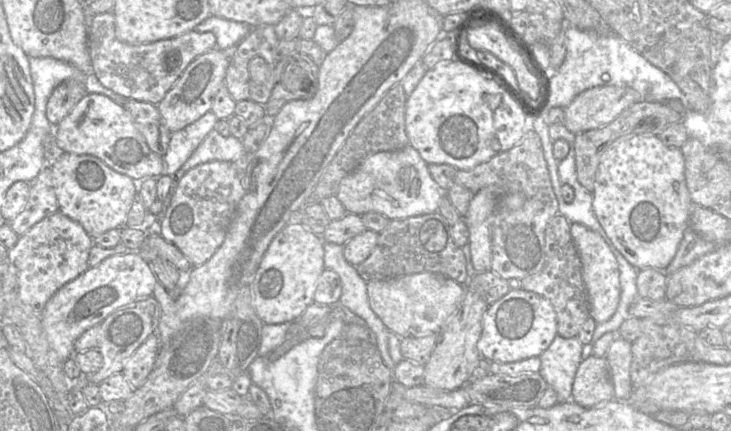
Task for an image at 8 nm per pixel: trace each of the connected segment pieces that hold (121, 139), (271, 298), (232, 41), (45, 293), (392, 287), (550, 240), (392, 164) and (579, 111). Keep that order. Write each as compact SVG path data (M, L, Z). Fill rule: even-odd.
M86 93L70 113L54 126L53 140L58 152L95 156L114 171L137 183L149 177L158 178L163 175L163 157L148 147L123 106L102 94Z
M301 223L287 224L271 241L251 284L251 305L256 314L266 324L297 320L314 302L317 282L324 269L322 237Z
M210 16L195 27L199 33L211 32L216 36L216 47L224 51L229 59L234 55L239 44L252 31L246 23Z
M60 211L36 223L8 250L7 261L16 268L20 300L41 313L57 290L89 268L88 257L92 246L93 239L84 228Z
M420 272L368 281L367 295L371 309L391 332L399 337L421 336L439 333L460 306L466 287L443 274Z
M557 213L545 229L545 264L542 270L519 282L522 289L536 293L551 302L557 317L557 335L577 337L582 325L590 317L586 288L582 279L582 264L570 233L570 221Z
M410 144L401 150L375 153L340 181L336 197L346 212L356 215L377 212L389 220L436 212L445 192L432 178L428 165Z
M604 85L579 93L564 108L564 126L574 134L600 128L614 121L625 109L640 100L640 94L628 86Z

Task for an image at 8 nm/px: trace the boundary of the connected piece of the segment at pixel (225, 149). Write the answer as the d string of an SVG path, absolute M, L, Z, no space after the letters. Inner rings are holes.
M215 129L211 130L203 142L194 151L191 157L176 171L171 177L175 188L180 179L192 168L212 162L223 161L236 163L242 168L249 165L249 155L240 139L233 137L223 137Z

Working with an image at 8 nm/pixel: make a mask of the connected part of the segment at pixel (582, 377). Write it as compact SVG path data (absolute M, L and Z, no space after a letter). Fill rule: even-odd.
M590 355L577 369L571 400L583 408L600 406L614 399L614 387L605 357Z

